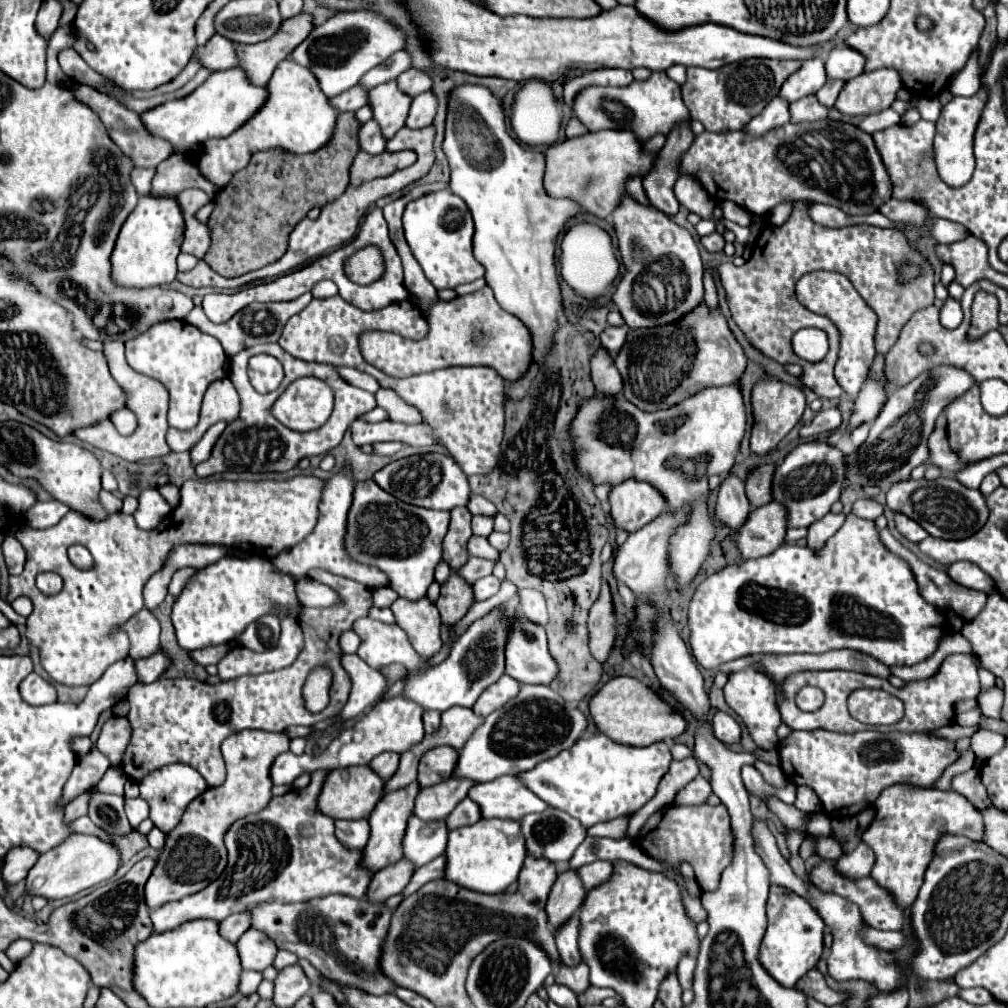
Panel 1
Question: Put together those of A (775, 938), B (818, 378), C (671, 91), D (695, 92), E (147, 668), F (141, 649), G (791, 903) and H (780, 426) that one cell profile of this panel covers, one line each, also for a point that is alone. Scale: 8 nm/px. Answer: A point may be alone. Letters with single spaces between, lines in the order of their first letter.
A G
B
C
D
E
F
H

